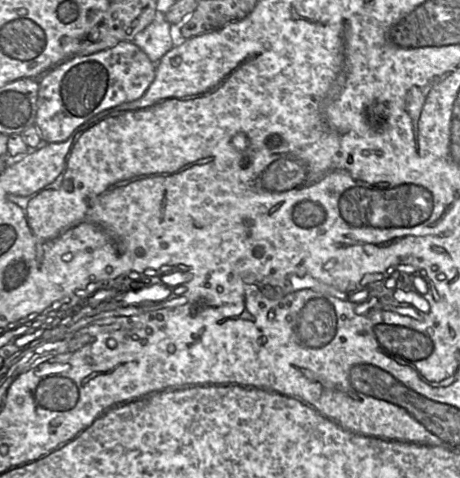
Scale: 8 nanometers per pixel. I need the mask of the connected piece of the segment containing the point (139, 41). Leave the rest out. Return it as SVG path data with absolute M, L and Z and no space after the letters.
M157 16L152 23L134 37L132 42L137 45L152 62L157 63L166 52L174 47L171 25L163 16Z

